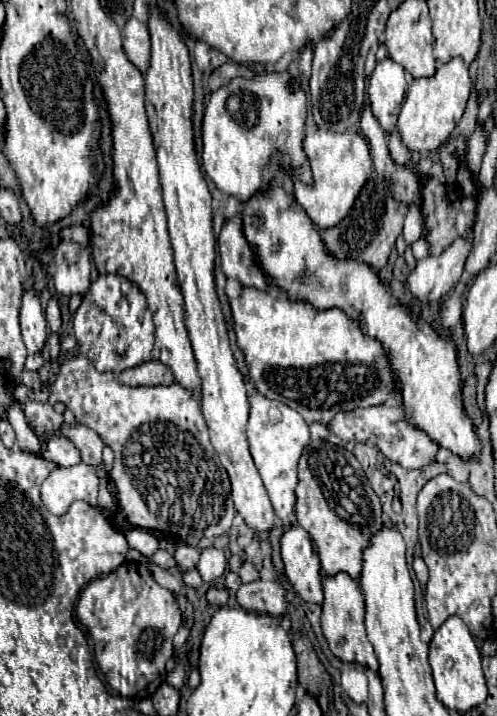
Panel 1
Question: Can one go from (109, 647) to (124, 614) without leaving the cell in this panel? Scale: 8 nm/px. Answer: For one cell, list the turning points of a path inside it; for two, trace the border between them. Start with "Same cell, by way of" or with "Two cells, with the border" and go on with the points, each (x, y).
Same cell, by way of (110, 646)

